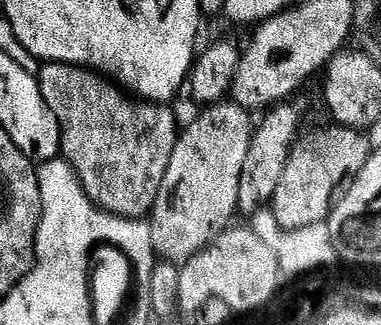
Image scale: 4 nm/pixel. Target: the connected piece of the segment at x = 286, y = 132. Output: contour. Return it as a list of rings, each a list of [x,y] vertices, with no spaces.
[[[294,102],[275,104],[263,116],[266,117],[259,124],[257,121],[253,129],[248,146],[248,159],[244,162],[244,170],[240,170],[238,212],[242,214],[244,212],[253,214],[273,201],[276,185],[280,183],[280,178],[284,175],[284,166],[288,166],[290,150],[303,127],[301,126],[302,112],[294,105]]]

